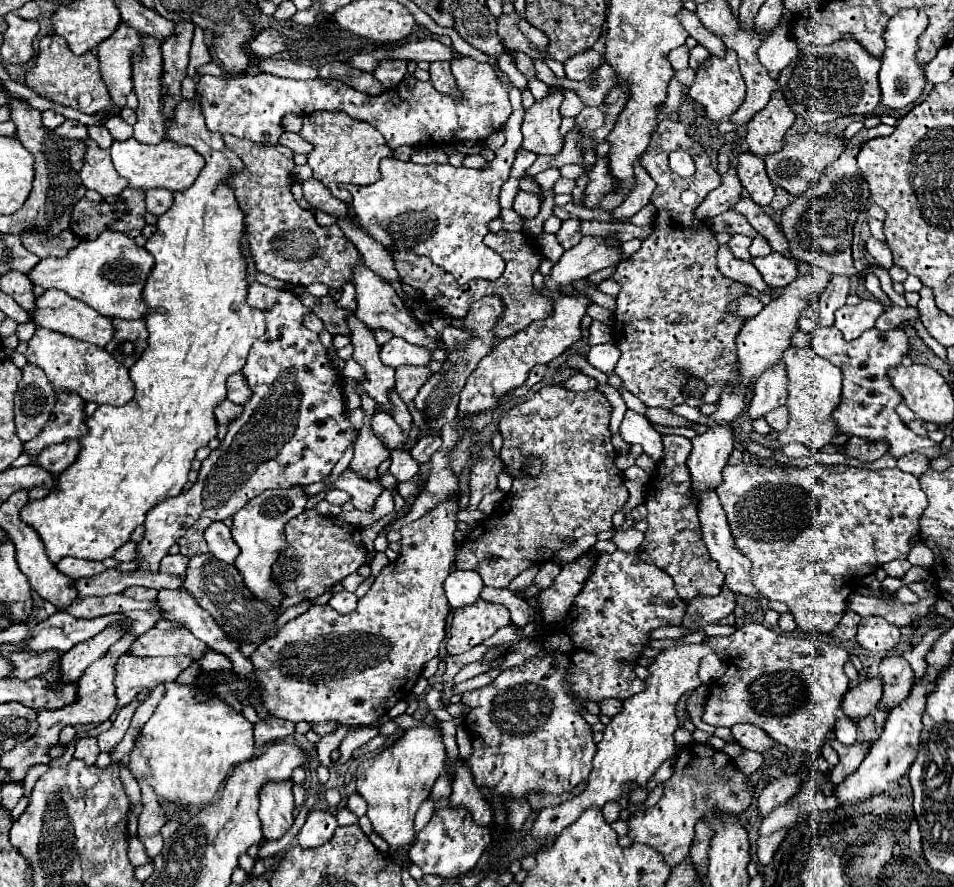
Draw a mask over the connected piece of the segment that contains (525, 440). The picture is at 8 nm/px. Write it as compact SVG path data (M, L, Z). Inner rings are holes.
M562 383L542 387L530 399L506 411L498 423L504 439L500 459L506 465L506 473L514 473L514 483L510 493L502 499L502 507L494 509L488 519L480 521L468 535L468 541L462 543L456 555L456 567L478 571L484 579L484 585L508 587L508 583L518 573L552 559L550 555L544 555L546 551L558 553L562 547L574 543L584 535L614 531L612 517L626 505L628 489L624 487L622 471L614 463L618 453L612 445L612 435L608 431L610 415L612 405L600 389L576 393L562 387ZM530 457L538 457L542 461L542 469L536 477L528 473ZM492 555L498 557L496 563L488 561L488 557Z

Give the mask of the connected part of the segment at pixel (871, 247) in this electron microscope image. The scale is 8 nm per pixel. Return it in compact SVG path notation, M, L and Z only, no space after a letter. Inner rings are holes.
M870 237L870 239L866 241L866 251L874 257L876 263L880 263L880 265L886 267L886 269L890 269L890 267L894 265L894 263L892 263L892 253L890 253L890 249L888 249L888 245L886 245L884 241L878 241L878 239Z

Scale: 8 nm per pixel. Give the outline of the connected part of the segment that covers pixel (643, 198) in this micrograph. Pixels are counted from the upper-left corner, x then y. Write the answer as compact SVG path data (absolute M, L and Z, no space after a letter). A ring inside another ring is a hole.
M636 163L634 165L634 185L632 185L628 197L616 209L612 209L612 213L610 213L612 219L616 223L626 223L632 215L636 215L650 201L652 191L654 191L654 181L646 173L646 169L640 163Z

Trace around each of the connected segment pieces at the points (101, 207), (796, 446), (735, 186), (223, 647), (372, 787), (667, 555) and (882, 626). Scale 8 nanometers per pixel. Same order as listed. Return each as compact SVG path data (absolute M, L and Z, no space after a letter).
M126 187L118 195L118 201L114 201L114 203L106 203L106 201L94 203L94 201L88 201L88 199L80 199L74 205L72 219L70 219L70 229L72 229L72 233L78 239L94 239L94 237L98 237L104 231L120 231L120 233L126 233L128 237L134 239L134 237L140 235L142 227L146 225L144 223L144 213L146 213L144 191L142 189L130 189L130 187Z
M788 443L782 447L782 453L788 457L788 459L802 459L802 457L808 457L812 451L806 449L802 443Z
M744 143L740 147L736 147L730 155L730 171L726 175L722 175L722 185L714 191L708 193L708 197L698 205L698 209L694 209L694 215L700 221L706 221L710 217L716 217L728 209L734 207L734 203L738 201L740 193L742 193L742 185L738 183L738 175L736 175L736 155L744 149Z
M160 589L156 601L158 601L158 609L162 611L162 617L164 617L166 621L174 621L174 623L178 623L178 625L190 629L190 631L192 631L200 641L204 641L210 649L228 655L228 657L232 659L234 671L240 673L240 677L250 677L250 673L252 673L254 667L250 665L248 657L244 657L244 655L238 651L238 643L230 641L230 639L222 633L222 629L218 629L218 625L216 625L216 623L212 621L212 617L210 617L210 613L206 613L186 589Z
M428 713L418 727L406 729L404 735L394 741L380 755L366 759L356 769L356 791L368 803L368 819L374 831L386 839L390 849L406 847L414 841L414 815L422 801L426 801L432 785L446 767L446 751L440 733L440 721Z
M662 435L664 455L656 461L656 473L650 477L646 509L648 529L646 537L636 549L636 555L650 565L660 567L674 579L674 587L686 603L694 597L716 597L722 591L724 575L716 561L708 555L702 541L698 521L698 499L692 495L692 479L686 467L686 459L692 451L692 443L680 435Z
M868 617L858 625L856 641L872 653L890 651L900 641L900 629L882 617Z

